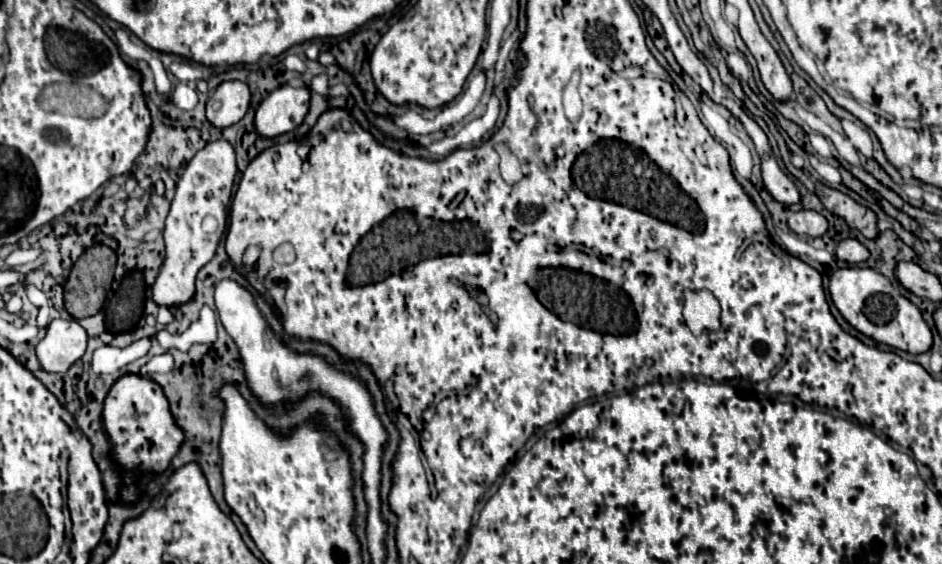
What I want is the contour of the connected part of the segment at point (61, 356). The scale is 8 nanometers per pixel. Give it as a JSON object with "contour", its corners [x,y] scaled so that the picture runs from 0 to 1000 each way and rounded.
{"contour":[[[59,564],[53,571],[47,603],[38,613],[40,642],[49,660],[70,660],[91,624],[91,606],[93,606],[93,592],[81,567]]]}

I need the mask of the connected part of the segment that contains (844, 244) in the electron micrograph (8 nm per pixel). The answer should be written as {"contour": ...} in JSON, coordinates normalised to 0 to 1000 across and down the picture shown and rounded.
{"contour":[[[898,422],[890,433],[887,440],[887,454],[896,465],[902,465],[902,468],[911,468],[911,465],[917,465],[921,461],[924,447],[917,433],[913,433],[909,422]]]}

